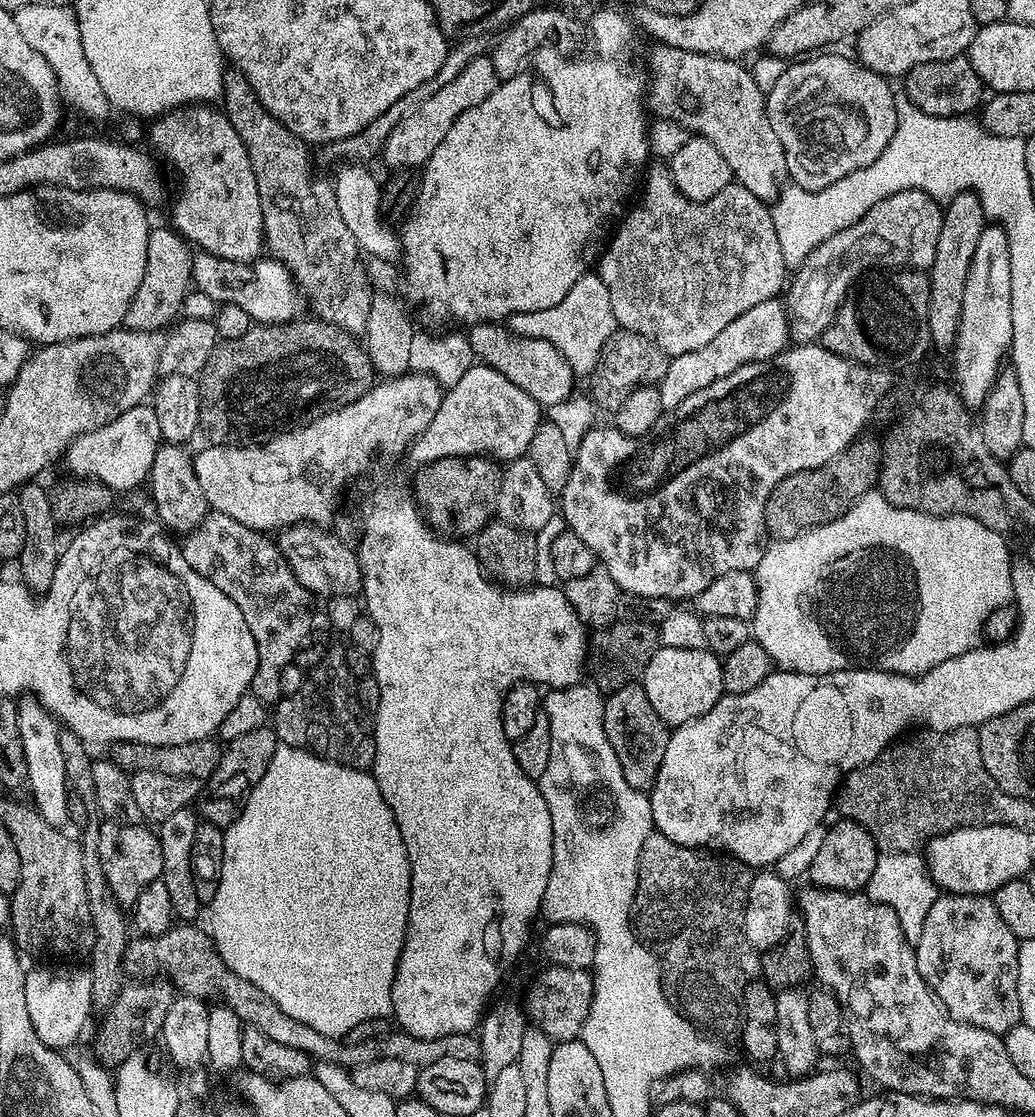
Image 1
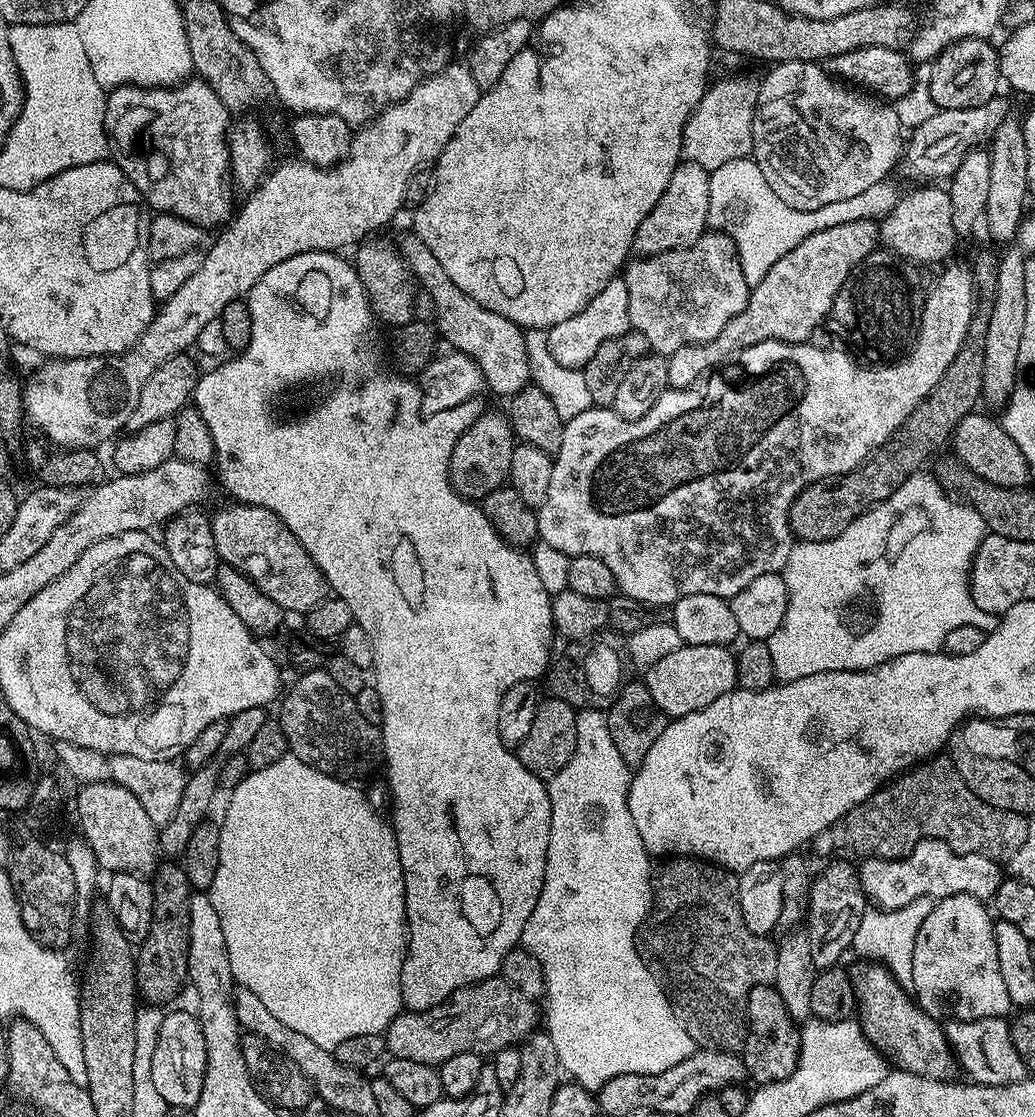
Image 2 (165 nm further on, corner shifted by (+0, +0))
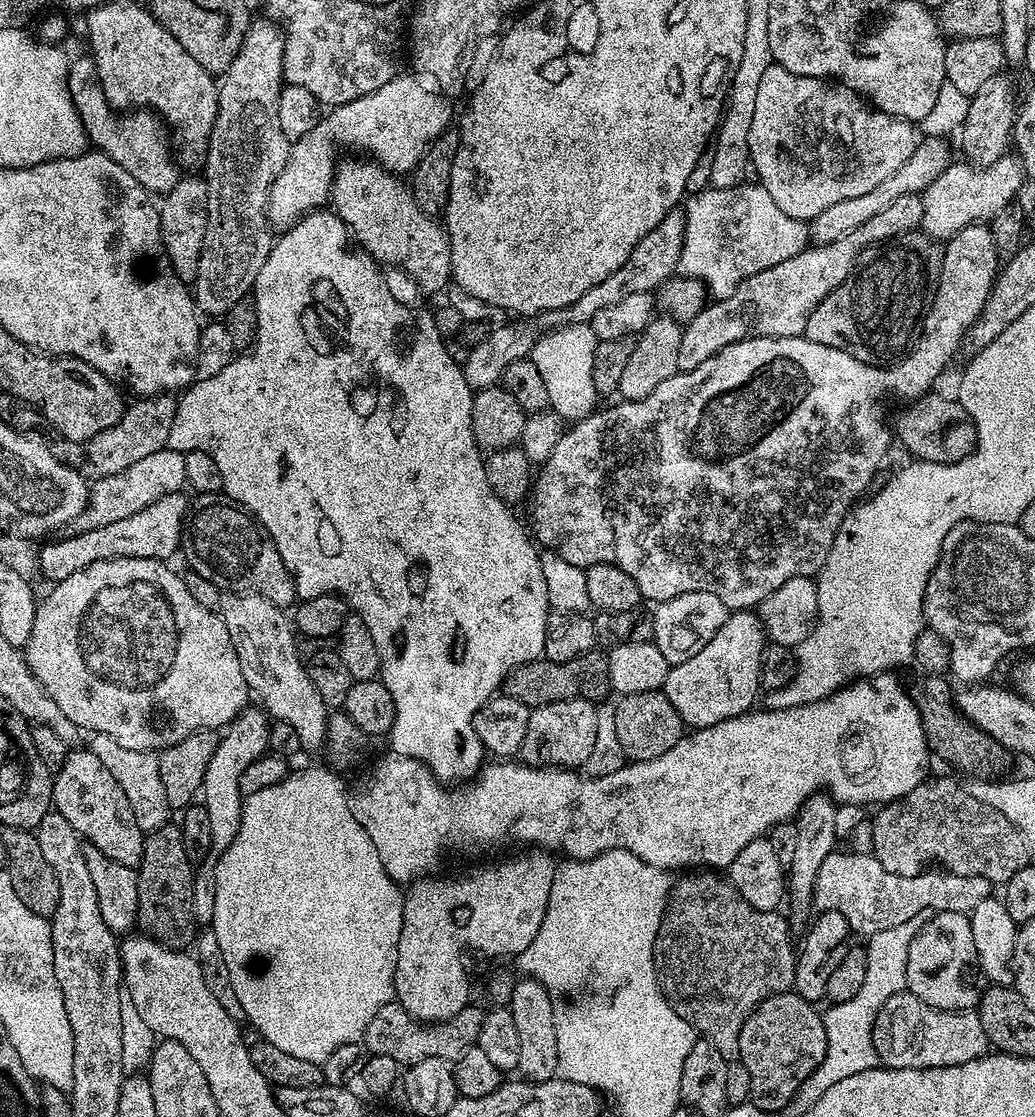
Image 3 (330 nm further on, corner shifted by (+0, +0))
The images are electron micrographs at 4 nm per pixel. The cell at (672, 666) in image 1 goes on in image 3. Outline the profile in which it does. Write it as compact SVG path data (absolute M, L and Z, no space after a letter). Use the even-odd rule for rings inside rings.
M736 610L722 622L722 630L686 662L673 664L666 674L663 694L678 710L689 729L709 728L726 718L749 711L761 695L760 671L766 637L759 615L752 610Z

